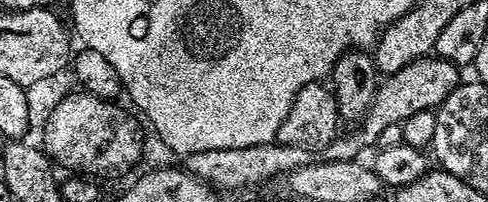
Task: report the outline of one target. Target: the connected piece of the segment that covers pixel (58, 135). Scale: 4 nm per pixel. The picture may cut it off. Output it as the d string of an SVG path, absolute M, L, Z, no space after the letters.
M75 91L64 97L48 113L48 122L44 125L44 133L48 138L42 142L42 148L57 166L65 165L68 171L76 175L87 175L92 179L100 177L116 177L119 173L128 173L135 165L141 164L140 152L144 137L140 133L141 122L135 121L129 110L123 109L115 100L96 97L93 93Z

